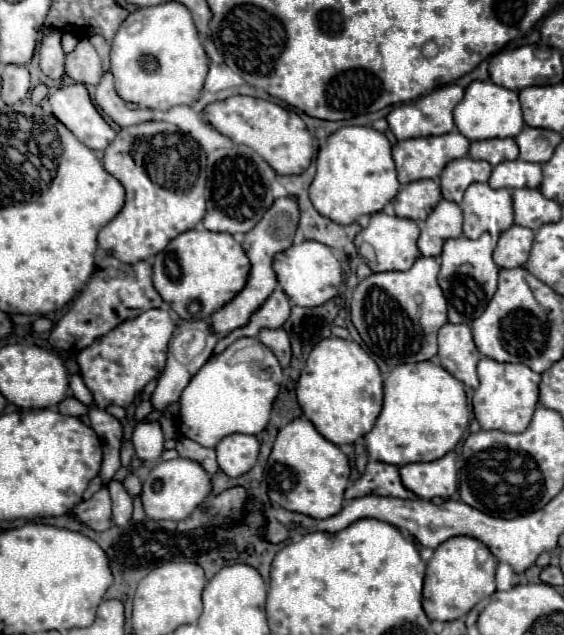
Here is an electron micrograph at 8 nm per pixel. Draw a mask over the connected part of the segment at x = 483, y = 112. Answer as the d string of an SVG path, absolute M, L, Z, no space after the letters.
M472 82L464 98L454 110L454 124L460 134L468 140L488 140L488 138L516 138L516 134L524 128L522 110L518 102L518 92L496 86L494 82Z

